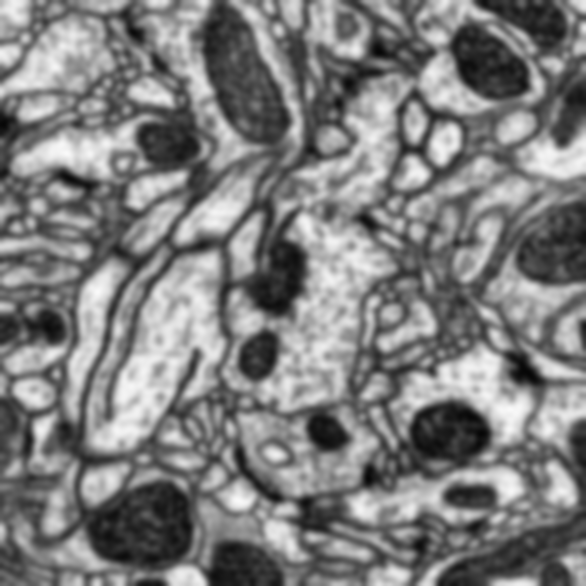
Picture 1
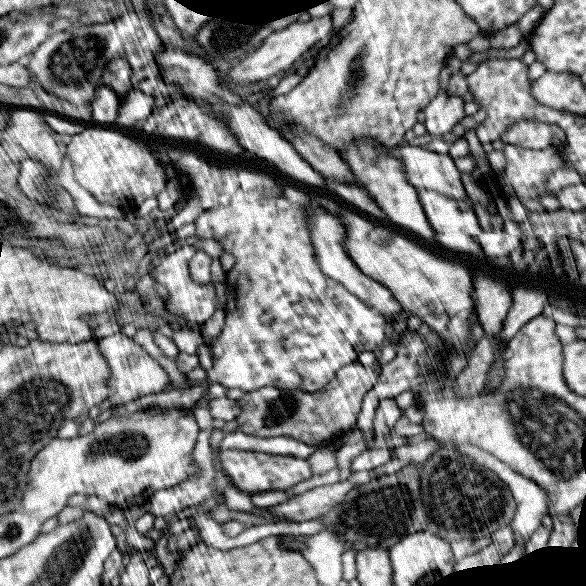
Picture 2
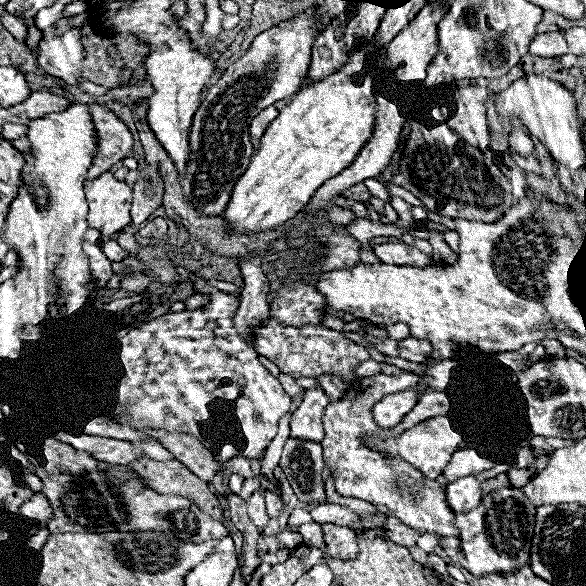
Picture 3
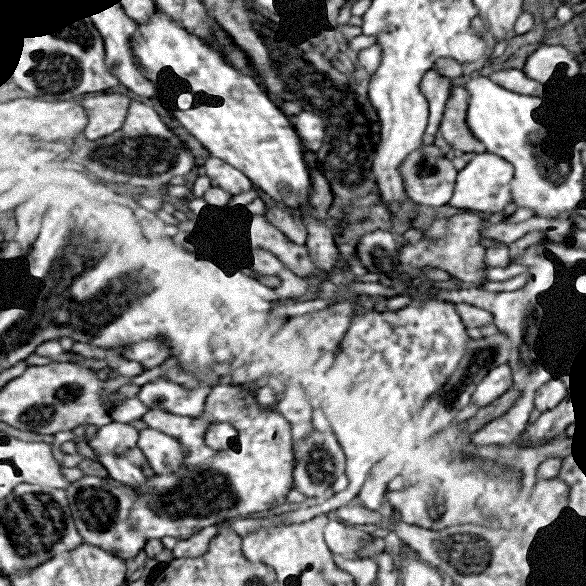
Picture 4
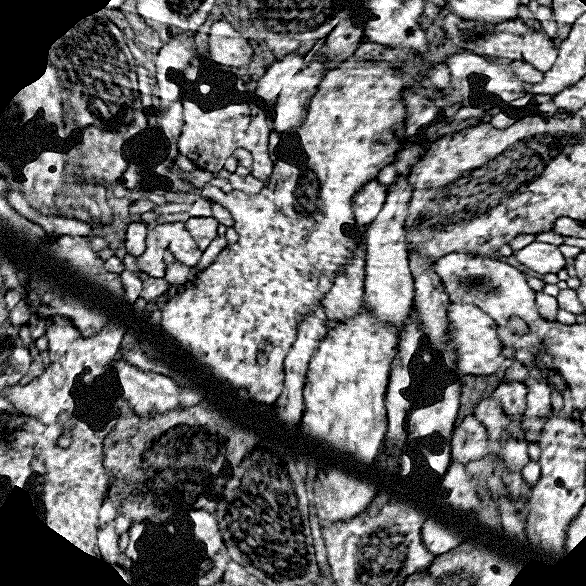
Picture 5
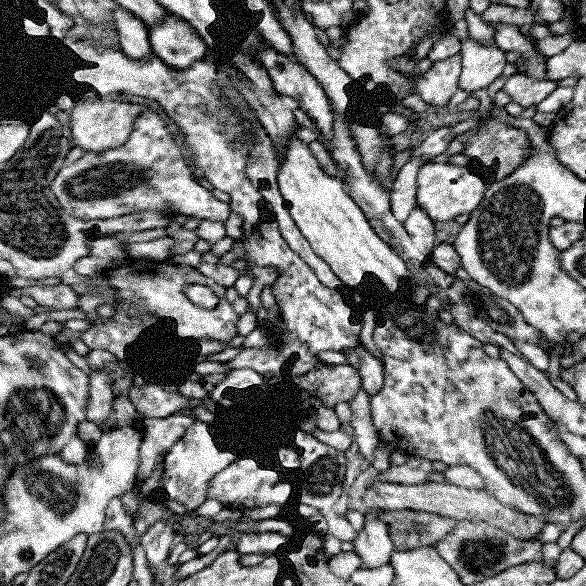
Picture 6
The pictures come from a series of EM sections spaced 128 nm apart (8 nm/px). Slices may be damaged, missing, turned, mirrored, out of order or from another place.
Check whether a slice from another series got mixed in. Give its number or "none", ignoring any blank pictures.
none

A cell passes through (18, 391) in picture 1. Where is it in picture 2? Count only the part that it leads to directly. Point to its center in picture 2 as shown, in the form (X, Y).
(583, 363)

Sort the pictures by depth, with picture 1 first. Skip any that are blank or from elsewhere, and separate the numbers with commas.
1, 5, 2, 6, 3, 4

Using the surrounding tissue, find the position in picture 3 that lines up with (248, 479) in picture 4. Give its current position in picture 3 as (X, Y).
(355, 467)

